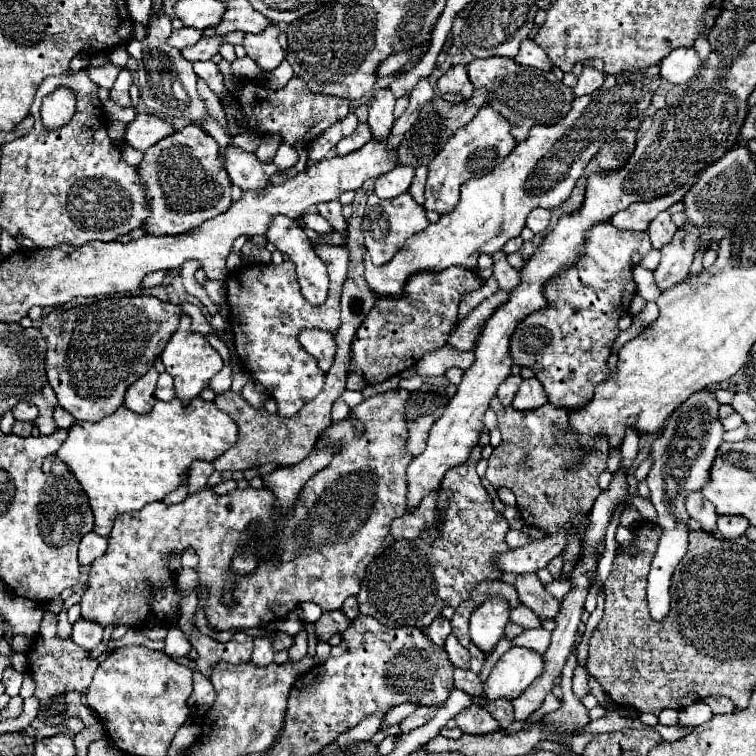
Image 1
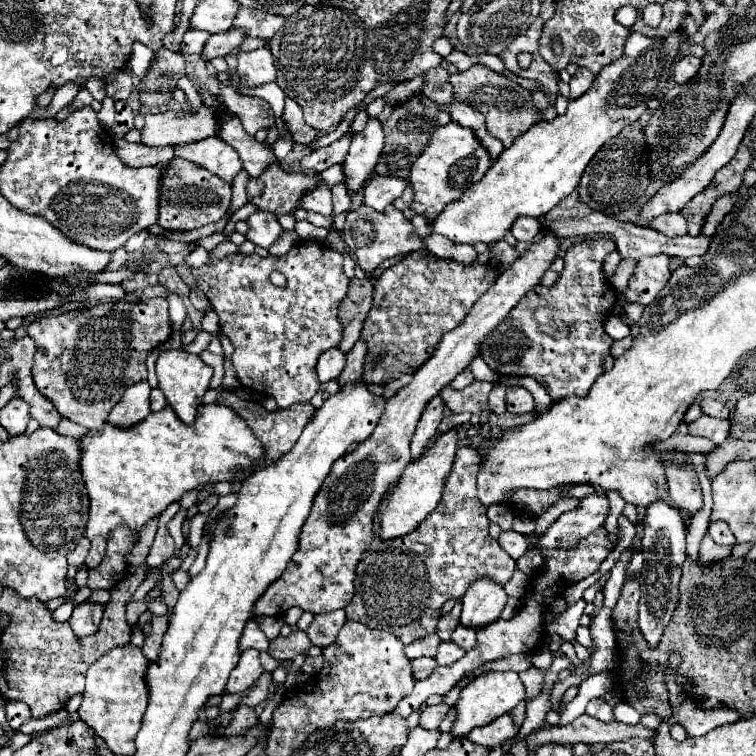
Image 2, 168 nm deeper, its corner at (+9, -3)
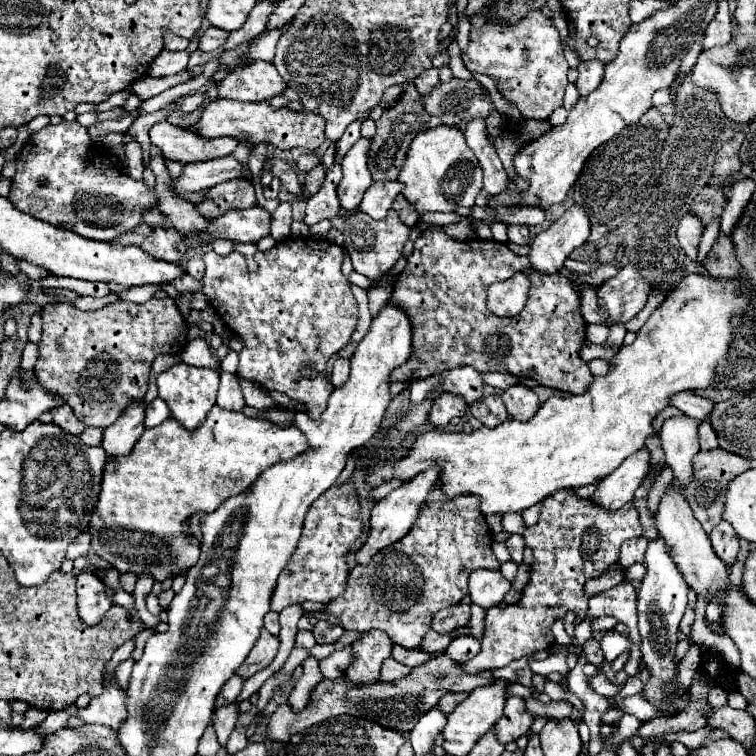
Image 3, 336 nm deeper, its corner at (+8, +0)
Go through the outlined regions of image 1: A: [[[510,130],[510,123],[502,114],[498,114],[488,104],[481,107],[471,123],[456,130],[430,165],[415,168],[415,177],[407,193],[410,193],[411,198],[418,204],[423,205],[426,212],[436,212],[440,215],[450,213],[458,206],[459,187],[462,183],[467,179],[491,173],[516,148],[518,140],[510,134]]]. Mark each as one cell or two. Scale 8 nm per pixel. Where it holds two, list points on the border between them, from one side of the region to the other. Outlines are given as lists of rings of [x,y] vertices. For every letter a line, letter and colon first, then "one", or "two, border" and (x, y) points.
A: two, border (427, 166), (424, 185), (423, 204)

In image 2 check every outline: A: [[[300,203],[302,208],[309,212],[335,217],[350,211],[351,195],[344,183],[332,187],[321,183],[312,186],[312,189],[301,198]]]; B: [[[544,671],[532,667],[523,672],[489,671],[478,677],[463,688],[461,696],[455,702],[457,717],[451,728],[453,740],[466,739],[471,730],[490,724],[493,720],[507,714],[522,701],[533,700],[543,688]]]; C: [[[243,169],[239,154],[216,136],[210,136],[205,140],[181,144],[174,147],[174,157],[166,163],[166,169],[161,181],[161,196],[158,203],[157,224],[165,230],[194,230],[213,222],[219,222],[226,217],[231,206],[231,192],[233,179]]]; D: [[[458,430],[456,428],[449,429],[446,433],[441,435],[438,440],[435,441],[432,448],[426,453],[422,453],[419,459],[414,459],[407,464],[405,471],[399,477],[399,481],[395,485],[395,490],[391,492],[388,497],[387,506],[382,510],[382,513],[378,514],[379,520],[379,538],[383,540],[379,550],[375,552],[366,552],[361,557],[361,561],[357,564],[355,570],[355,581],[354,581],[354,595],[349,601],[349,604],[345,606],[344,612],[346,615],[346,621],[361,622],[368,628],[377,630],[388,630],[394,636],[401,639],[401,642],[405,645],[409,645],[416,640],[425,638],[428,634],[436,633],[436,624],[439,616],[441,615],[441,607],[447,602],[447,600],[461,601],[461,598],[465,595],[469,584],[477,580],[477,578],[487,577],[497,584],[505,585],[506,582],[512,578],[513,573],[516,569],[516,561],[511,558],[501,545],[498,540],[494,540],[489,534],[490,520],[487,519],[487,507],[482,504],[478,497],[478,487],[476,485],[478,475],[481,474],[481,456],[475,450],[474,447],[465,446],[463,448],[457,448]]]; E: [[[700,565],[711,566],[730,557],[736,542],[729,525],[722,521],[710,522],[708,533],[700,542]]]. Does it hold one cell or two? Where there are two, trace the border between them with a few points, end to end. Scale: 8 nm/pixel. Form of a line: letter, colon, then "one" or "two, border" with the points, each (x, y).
A: two, border (332, 187), (331, 201), (332, 214)
B: two, border (518, 673), (517, 675), (525, 690), (526, 700)
C: two, border (174, 157), (181, 157), (192, 161), (222, 179), (231, 182)
D: two, border (457, 448), (452, 467), (444, 479), (442, 494), (436, 506), (409, 533), (383, 541)
E: two, border (708, 533), (718, 544), (732, 547)

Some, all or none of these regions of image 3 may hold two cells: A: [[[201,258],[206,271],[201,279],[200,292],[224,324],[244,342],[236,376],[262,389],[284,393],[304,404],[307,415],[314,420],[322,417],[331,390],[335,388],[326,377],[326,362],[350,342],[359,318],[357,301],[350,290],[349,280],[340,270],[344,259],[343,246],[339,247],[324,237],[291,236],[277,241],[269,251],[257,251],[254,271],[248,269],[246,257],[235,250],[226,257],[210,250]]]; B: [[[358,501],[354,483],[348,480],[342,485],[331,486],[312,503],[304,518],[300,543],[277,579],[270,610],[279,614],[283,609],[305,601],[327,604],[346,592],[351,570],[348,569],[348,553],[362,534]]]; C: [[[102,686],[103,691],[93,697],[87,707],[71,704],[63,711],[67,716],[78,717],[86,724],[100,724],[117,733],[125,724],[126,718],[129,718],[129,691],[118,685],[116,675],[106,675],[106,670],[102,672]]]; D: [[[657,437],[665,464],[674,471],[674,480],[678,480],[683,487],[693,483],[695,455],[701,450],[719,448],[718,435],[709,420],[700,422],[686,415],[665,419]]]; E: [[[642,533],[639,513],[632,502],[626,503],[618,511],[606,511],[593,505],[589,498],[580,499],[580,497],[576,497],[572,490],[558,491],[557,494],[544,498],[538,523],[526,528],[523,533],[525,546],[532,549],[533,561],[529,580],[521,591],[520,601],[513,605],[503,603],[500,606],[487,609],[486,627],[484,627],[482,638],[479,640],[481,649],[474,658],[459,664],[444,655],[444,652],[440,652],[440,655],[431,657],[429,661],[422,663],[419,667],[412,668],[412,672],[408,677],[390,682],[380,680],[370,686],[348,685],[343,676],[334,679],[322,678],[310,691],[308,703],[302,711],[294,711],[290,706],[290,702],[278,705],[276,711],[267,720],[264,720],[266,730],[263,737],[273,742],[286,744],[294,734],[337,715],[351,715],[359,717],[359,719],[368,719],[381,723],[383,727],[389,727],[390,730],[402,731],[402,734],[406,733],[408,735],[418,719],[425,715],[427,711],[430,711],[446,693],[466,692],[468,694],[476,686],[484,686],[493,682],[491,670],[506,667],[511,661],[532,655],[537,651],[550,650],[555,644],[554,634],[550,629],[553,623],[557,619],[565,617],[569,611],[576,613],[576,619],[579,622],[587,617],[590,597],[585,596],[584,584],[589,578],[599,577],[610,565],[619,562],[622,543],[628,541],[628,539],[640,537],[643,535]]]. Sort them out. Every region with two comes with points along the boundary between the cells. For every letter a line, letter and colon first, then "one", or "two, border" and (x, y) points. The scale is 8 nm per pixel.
A: one
B: one
C: one
D: two, border (701, 422), (697, 425), (696, 429), (700, 450)
E: two, border (460, 664), (459, 667), (468, 674), (478, 674), (484, 670), (490, 672)

